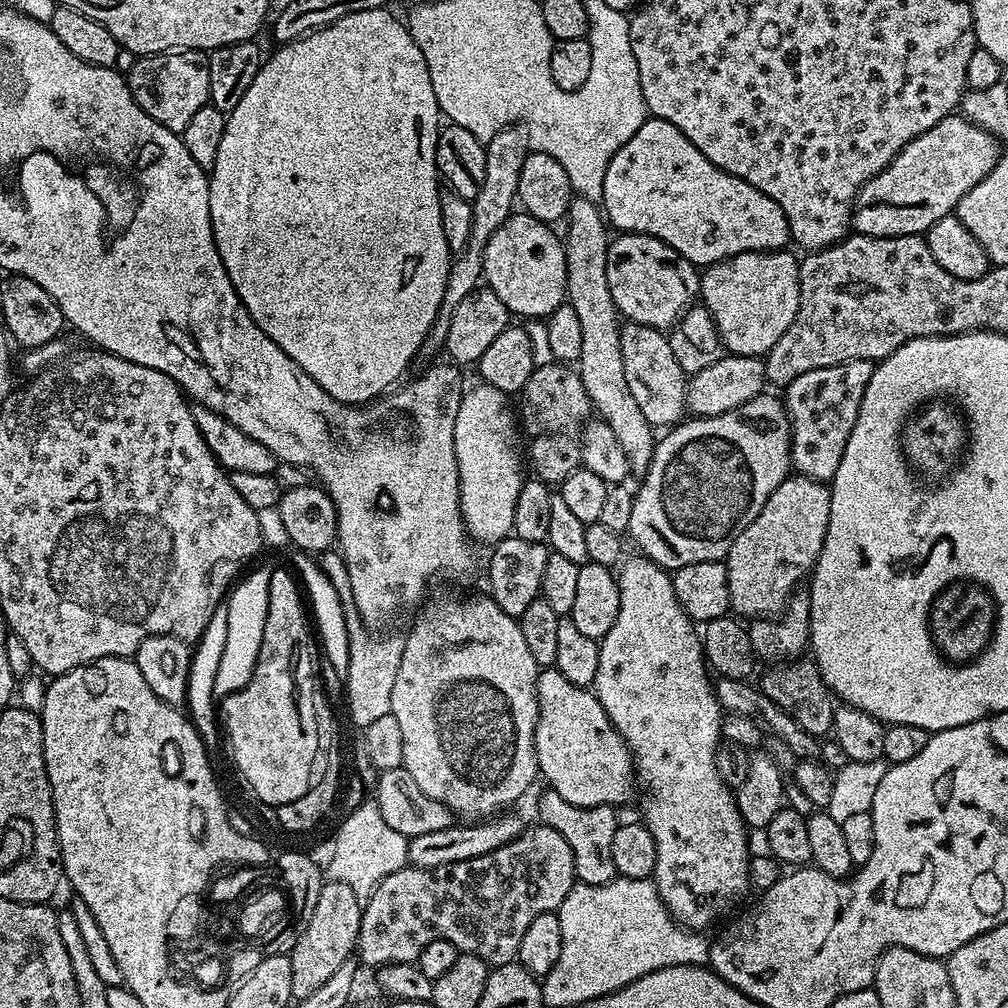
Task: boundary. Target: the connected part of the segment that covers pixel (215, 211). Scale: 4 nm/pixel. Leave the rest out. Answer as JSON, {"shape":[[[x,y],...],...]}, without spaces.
{"shape":[[[387,7],[358,10],[354,14],[346,14],[342,18],[338,18],[324,28],[309,32],[307,36],[302,36],[299,40],[279,45],[275,49],[277,52],[269,60],[267,57],[261,63],[258,74],[254,78],[254,82],[250,82],[250,90],[246,90],[242,102],[238,102],[238,106],[234,106],[234,110],[227,113],[226,130],[222,134],[222,142],[218,146],[218,158],[214,158],[214,166],[208,178],[210,222],[214,230],[214,242],[218,246],[222,266],[226,266],[226,274],[230,274],[230,282],[234,282],[234,290],[240,301],[246,306],[250,318],[254,318],[254,322],[258,322],[262,334],[266,334],[266,338],[275,342],[291,360],[298,362],[298,366],[302,366],[302,370],[306,370],[306,374],[310,374],[310,378],[314,378],[314,382],[318,382],[318,386],[322,386],[322,390],[326,390],[326,394],[330,394],[330,398],[334,398],[340,404],[357,406],[383,397],[397,383],[395,380],[411,366],[412,359],[415,361],[419,357],[420,347],[423,346],[424,339],[428,336],[434,318],[442,306],[448,267],[451,266],[454,259],[446,242],[446,234],[442,234],[442,210],[440,209],[442,184],[436,171],[436,139],[440,137],[442,113],[438,106],[438,98],[434,98],[434,86],[430,82],[430,70],[426,66],[426,58],[422,58],[422,50],[418,50],[414,38],[408,33],[407,23],[401,17],[399,20],[394,13],[388,11]]]}

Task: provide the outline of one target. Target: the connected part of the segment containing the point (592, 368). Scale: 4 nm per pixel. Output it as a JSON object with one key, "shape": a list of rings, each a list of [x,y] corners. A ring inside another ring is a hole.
{"shape":[[[583,198],[573,199],[572,205],[568,207],[567,224],[568,233],[562,236],[568,271],[566,302],[574,314],[578,314],[578,322],[582,326],[582,354],[578,361],[578,371],[595,415],[614,432],[619,445],[628,455],[631,471],[643,478],[648,473],[656,440],[652,425],[646,422],[642,410],[638,410],[634,394],[630,394],[626,369],[622,366],[622,317],[614,306],[614,298],[610,298],[607,282],[610,228],[601,205],[597,201]]]}

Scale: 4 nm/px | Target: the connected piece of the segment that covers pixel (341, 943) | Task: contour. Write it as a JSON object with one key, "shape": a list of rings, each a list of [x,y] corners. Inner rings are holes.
{"shape":[[[334,879],[325,882],[322,894],[318,894],[318,906],[314,906],[310,922],[304,932],[300,933],[298,942],[290,953],[294,970],[293,1001],[310,998],[314,990],[320,989],[338,971],[338,966],[342,966],[342,962],[353,959],[361,911],[361,900],[354,894],[354,890],[350,890],[350,886],[346,886],[346,882]]]}

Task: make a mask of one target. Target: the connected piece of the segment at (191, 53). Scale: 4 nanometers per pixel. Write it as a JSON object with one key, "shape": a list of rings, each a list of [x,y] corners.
{"shape":[[[177,50],[141,56],[127,72],[126,79],[134,102],[138,102],[138,106],[142,106],[142,110],[146,110],[154,122],[177,134],[184,133],[194,113],[210,102],[208,57],[200,50]]]}

